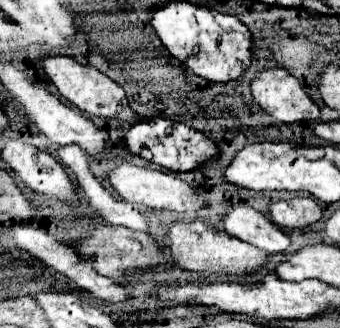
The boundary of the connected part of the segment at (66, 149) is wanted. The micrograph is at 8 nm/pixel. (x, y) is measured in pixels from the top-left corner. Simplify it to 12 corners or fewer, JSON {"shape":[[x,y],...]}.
{"shape":[[58,147],[58,157],[78,179],[90,177],[88,153]]}

